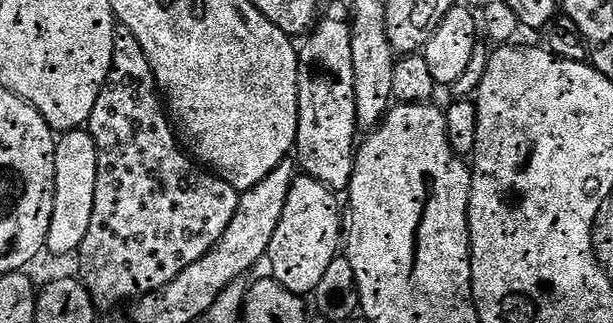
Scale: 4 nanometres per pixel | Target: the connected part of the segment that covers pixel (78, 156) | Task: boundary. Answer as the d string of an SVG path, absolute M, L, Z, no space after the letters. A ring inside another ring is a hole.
M89 130L68 131L57 136L54 144L56 177L54 178L54 208L48 229L45 250L54 255L73 256L92 225L92 209L96 201L98 150Z

